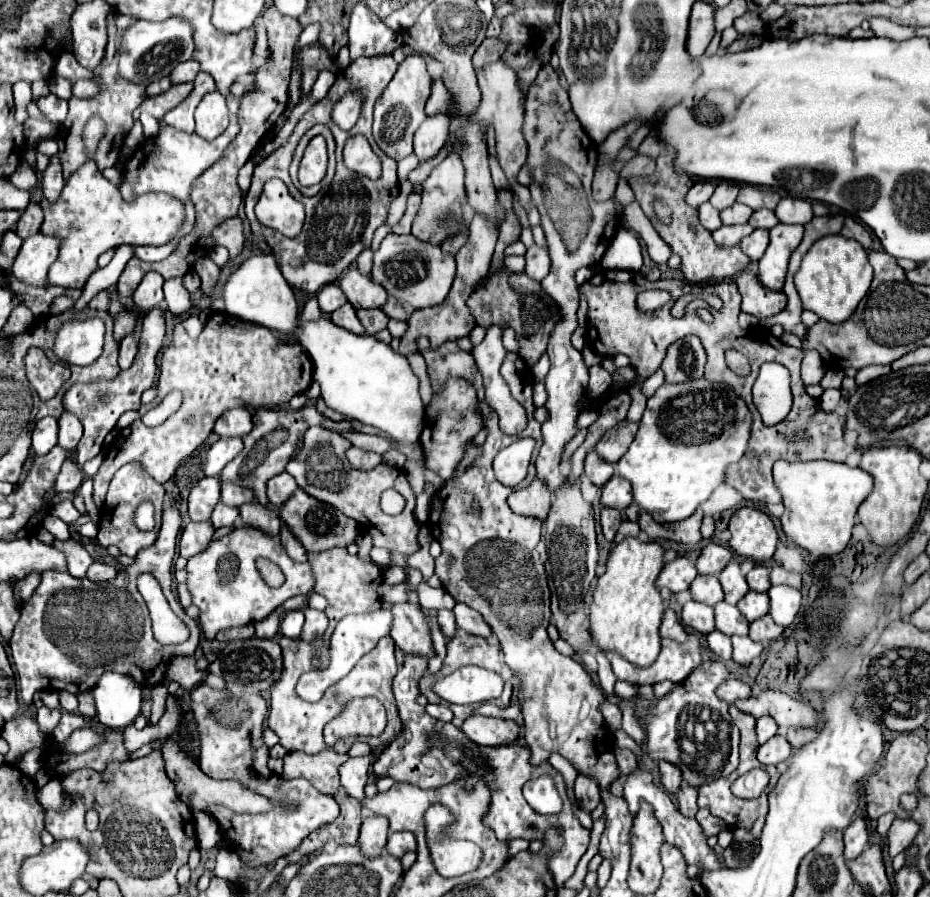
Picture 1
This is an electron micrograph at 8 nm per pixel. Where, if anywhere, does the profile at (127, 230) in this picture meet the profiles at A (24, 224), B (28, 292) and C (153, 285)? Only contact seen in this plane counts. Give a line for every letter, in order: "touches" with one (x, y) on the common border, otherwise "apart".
A: touches (42, 214)
B: touches (63, 287)
C: apart

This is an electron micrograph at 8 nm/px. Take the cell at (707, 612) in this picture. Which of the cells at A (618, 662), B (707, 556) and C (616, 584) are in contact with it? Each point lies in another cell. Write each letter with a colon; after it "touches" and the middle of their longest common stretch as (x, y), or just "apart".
A: touches (696, 633)
B: apart
C: apart

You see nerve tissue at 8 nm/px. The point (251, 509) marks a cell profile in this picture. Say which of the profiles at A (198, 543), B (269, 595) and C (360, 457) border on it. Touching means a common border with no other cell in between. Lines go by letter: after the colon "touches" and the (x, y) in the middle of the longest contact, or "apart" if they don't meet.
A: apart
B: touches (258, 528)
C: apart

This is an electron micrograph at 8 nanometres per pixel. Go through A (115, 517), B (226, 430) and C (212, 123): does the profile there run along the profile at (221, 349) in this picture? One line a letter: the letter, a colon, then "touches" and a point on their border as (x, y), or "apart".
A: touches (119, 469)
B: touches (227, 410)
C: apart

